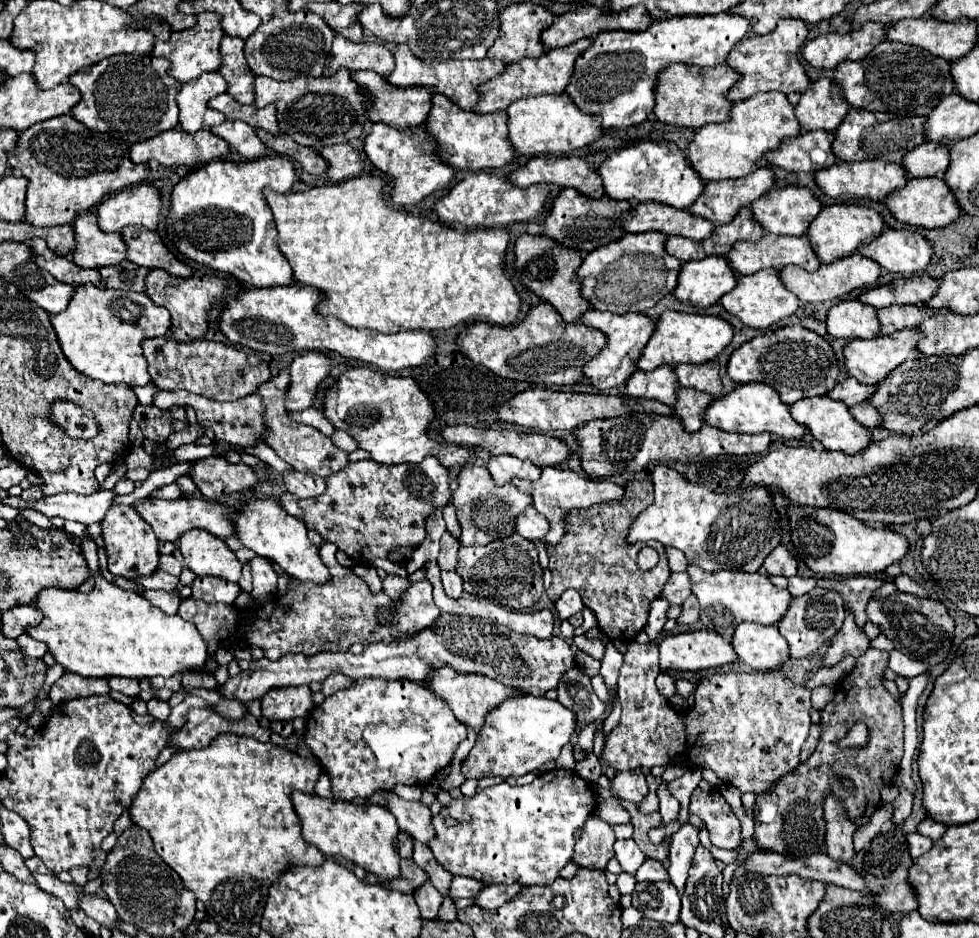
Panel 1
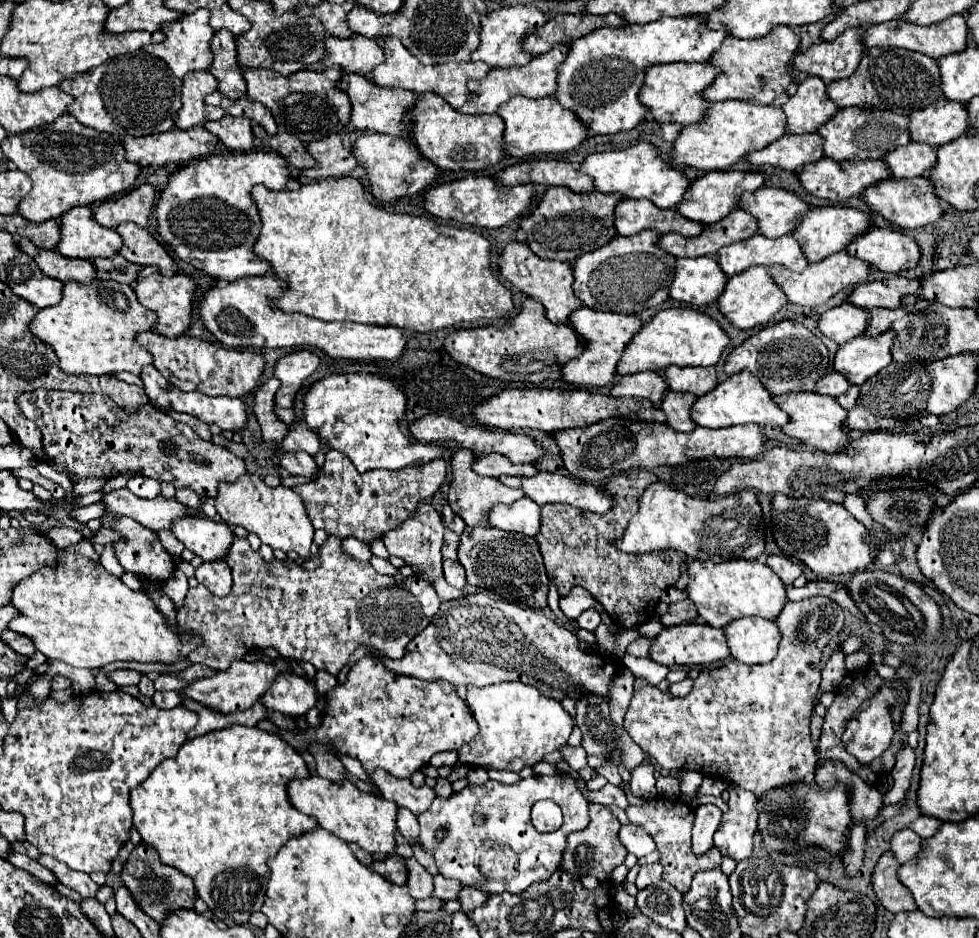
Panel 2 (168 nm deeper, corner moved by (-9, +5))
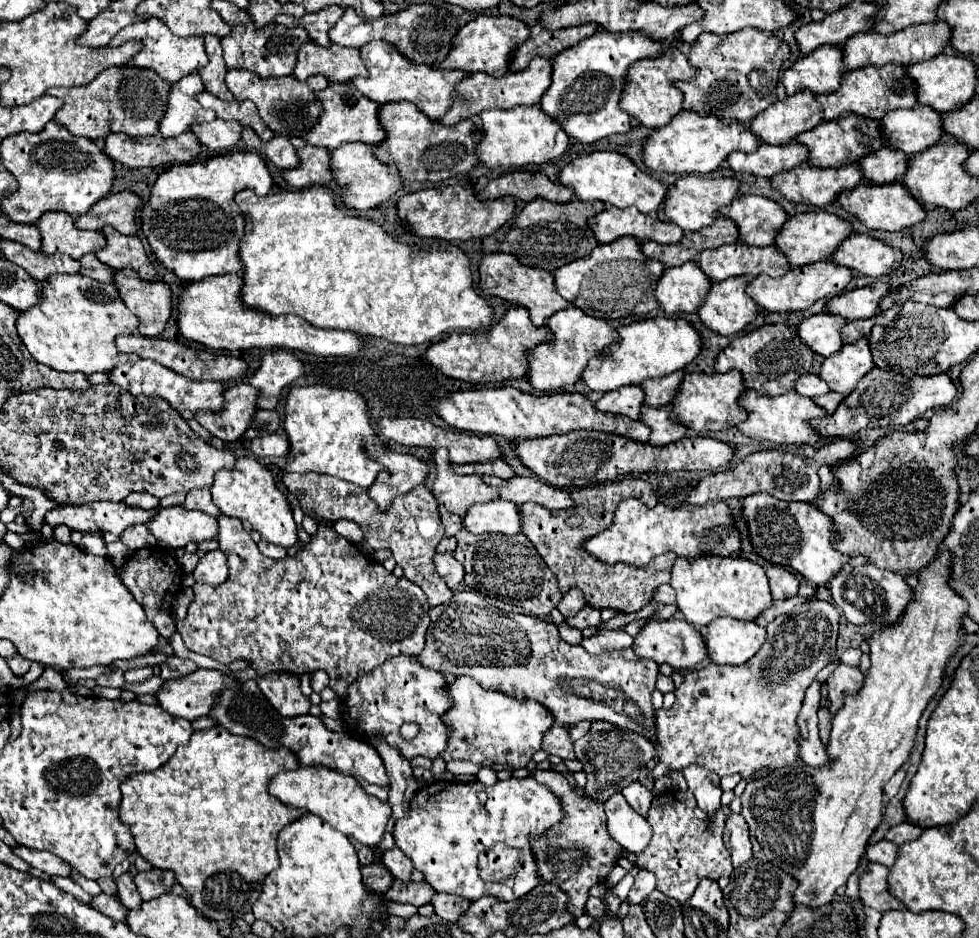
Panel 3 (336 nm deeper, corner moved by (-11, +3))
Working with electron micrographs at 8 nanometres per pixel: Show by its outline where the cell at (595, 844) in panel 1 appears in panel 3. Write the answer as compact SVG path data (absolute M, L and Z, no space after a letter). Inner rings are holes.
M536 769L530 773L530 777L546 785L560 799L564 811L564 819L560 823L550 827L542 835L530 839L532 853L538 863L538 875L544 879L544 883L554 883L568 895L566 909L574 919L578 919L584 913L588 889L606 879L606 875L610 873L610 869L618 859L620 845L614 843L614 839L610 839L606 831L606 815L602 803L590 803L590 799L584 799L584 795L578 797L570 789L562 773Z

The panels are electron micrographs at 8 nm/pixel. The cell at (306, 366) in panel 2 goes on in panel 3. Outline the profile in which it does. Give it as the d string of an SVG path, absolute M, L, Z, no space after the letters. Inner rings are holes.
M278 349L260 357L258 369L244 379L258 391L256 409L274 409L280 393L302 373L302 363L288 351Z

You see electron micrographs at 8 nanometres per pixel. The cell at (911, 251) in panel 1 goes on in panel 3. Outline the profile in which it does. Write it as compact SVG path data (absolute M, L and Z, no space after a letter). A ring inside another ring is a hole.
M852 233L844 239L842 245L832 255L834 265L842 265L852 269L854 273L868 275L868 277L882 277L894 271L894 265L902 261L898 249L888 247L886 243L870 237Z

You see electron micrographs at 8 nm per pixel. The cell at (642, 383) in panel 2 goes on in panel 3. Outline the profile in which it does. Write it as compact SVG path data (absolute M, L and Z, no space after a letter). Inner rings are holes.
M626 385L616 391L604 393L600 401L596 401L596 407L604 413L614 415L626 415L630 419L640 417L642 409L642 391L638 391L638 385Z

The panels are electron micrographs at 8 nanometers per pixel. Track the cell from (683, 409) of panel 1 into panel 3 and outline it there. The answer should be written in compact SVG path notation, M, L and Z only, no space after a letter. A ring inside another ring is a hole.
M664 405L658 409L646 407L646 411L644 409L640 411L640 421L652 429L652 433L650 433L652 445L668 445L686 435L688 429L684 425L680 425L678 421L672 421L670 413L672 413L670 405Z

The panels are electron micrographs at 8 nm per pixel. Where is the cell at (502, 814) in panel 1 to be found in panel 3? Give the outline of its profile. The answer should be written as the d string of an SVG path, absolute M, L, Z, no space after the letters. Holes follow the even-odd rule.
M512 777L496 781L492 787L480 781L434 781L416 791L410 801L410 815L394 825L394 841L408 855L414 869L424 873L424 881L436 893L454 893L468 901L476 901L482 895L514 901L540 885L528 837L540 835L560 819L562 805L558 797L532 777ZM480 791L488 795L486 805L478 803L476 793ZM500 847L516 849L518 859L506 863ZM480 855L490 855L492 863L482 863Z

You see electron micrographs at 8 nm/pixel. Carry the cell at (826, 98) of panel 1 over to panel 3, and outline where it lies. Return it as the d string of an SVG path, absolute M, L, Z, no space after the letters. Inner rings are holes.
M800 91L758 113L750 123L750 131L762 143L784 145L818 123L822 123L822 105L810 91Z

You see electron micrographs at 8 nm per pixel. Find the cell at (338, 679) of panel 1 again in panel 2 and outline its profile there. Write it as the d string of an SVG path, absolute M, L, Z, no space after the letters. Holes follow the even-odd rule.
M318 671L318 673L316 673L316 681L314 681L314 685L316 685L318 693L326 693L326 691L330 691L332 687L336 687L336 683L338 683L338 679L336 679L334 675L330 675L328 671Z

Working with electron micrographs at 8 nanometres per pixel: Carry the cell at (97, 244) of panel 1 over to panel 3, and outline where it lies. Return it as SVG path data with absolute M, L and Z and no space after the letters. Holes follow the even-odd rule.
M44 213L36 227L42 235L40 251L44 255L64 253L72 259L80 259L86 253L96 253L106 247L100 231L82 231L74 227L74 219L66 213Z

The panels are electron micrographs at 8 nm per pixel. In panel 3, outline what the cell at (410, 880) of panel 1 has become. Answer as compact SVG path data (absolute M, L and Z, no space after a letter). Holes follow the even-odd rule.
M364 865L362 867L362 883L370 889L370 891L388 891L390 889L390 883L392 883L392 875L390 871L386 871L386 867L382 865Z

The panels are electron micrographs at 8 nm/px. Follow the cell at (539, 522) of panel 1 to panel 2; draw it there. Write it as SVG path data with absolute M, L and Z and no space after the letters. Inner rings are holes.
M524 497L512 505L496 505L490 513L490 525L500 527L504 531L522 533L528 537L536 537L540 531L540 505L536 505L532 499Z

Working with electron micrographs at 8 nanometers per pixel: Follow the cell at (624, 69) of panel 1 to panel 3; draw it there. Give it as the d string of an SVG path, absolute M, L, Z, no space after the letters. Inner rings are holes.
M596 31L582 43L568 47L552 59L552 83L540 99L540 109L552 117L564 133L578 143L594 143L614 133L630 131L630 117L620 109L618 101L626 71L642 57L658 57L668 47L682 49L680 41L652 41L642 33L608 33Z

